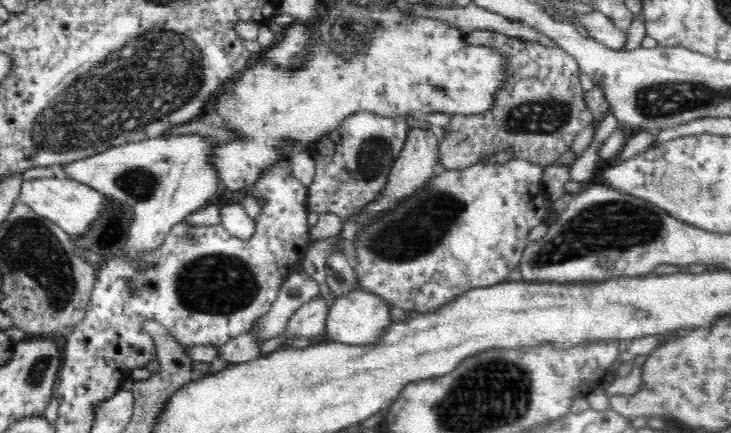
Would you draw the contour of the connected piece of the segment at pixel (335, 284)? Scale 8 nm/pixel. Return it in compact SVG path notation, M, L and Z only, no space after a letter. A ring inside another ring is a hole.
M330 255L326 261L326 284L334 298L341 297L356 288L359 279L355 269L350 267L346 255Z

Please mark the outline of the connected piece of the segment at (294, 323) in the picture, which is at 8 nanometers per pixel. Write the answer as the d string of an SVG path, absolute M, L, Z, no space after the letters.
M316 297L304 306L300 306L285 322L280 338L288 340L304 337L309 340L325 334L325 320L331 304L324 297Z

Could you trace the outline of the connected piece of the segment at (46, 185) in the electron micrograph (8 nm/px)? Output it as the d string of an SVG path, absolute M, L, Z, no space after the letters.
M55 176L51 178L35 178L25 180L20 186L18 194L19 202L26 203L36 215L51 220L65 233L69 240L82 236L88 226L94 222L94 218L102 212L104 206L108 206L108 198L102 196L98 189L92 189L87 184L72 178L60 179Z

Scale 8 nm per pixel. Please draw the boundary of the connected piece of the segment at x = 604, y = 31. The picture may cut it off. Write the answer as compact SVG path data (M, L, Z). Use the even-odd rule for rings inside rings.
M552 5L546 7L545 12L552 19L569 22L572 25L576 23L576 27L586 29L590 37L606 45L608 48L612 48L612 50L622 49L626 44L626 32L616 28L610 18L600 14L598 11L590 11L590 14L579 15L569 13L567 20L560 18L562 12Z

